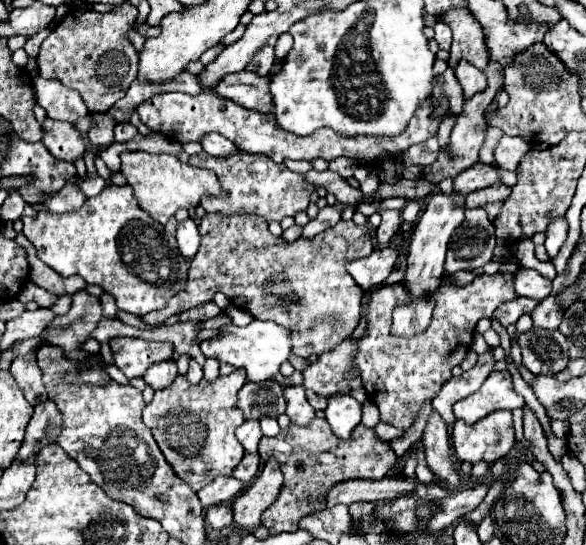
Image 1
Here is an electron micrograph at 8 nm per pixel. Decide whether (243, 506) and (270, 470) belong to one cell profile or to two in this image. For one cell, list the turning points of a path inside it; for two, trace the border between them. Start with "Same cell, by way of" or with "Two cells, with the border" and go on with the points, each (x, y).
Same cell, by way of (253, 491)

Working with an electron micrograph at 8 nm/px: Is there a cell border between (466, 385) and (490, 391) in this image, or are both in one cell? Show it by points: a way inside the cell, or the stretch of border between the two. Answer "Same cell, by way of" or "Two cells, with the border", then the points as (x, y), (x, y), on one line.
Two cells, with the border (456, 419), (453, 406), (458, 401), (464, 400), (477, 392), (489, 377), (489, 374), (494, 371)

